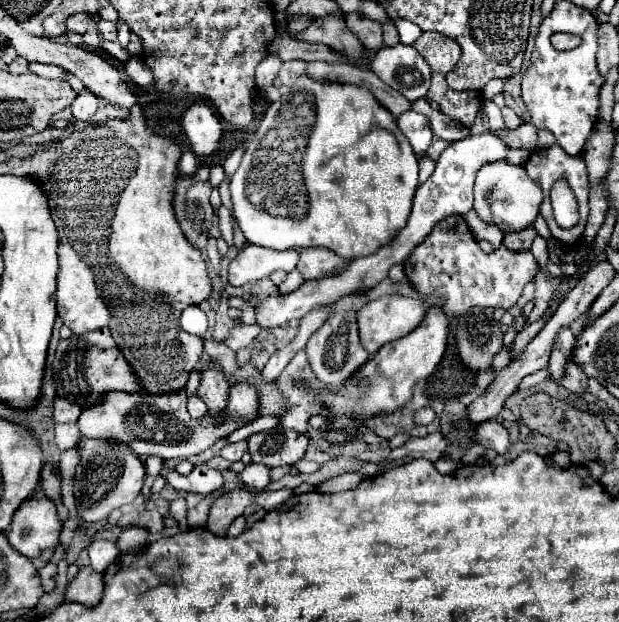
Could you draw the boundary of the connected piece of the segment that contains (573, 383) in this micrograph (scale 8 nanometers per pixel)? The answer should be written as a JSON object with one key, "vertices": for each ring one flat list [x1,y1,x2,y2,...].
{"vertices":[[571,362,571,364,567,366,567,376,565,376,565,380,563,380,563,386,565,386,569,392,573,392,573,394,585,394,585,392,587,392,587,386,589,386,587,382,589,382,589,378,587,378,587,374,583,372,583,366]]}

